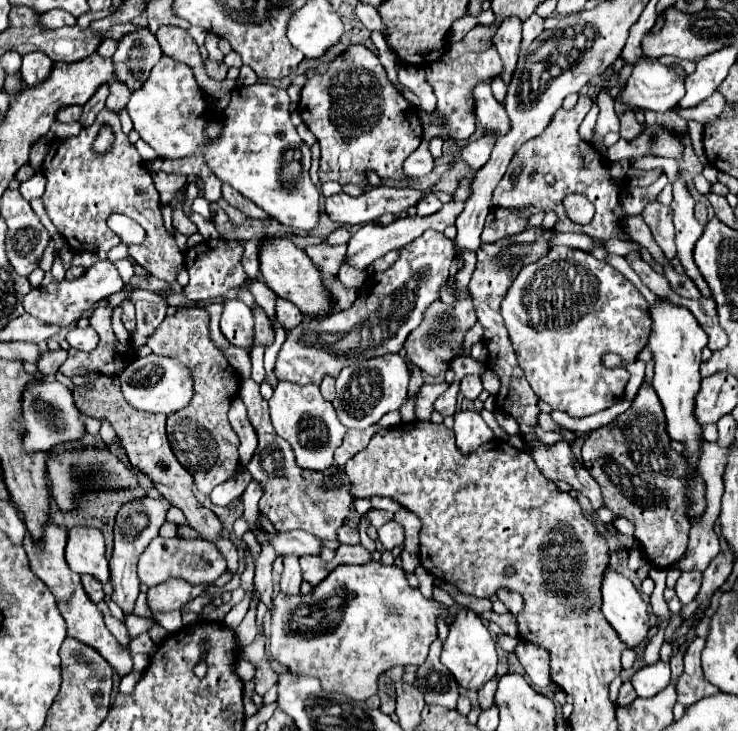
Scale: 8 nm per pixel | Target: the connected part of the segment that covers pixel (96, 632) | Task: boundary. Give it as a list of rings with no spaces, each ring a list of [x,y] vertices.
[[[50,524],[46,528],[42,544],[34,544],[34,540],[32,540],[30,534],[26,534],[26,538],[24,538],[24,548],[26,548],[28,558],[30,558],[30,568],[46,584],[46,588],[54,594],[56,604],[58,604],[58,610],[60,610],[62,618],[66,620],[68,636],[80,640],[86,646],[92,646],[118,672],[118,676],[126,676],[126,674],[132,672],[132,666],[134,666],[132,656],[130,656],[130,650],[126,650],[124,646],[120,646],[118,640],[114,640],[114,636],[106,628],[104,618],[102,618],[102,612],[86,596],[84,588],[80,584],[80,576],[74,574],[68,568],[68,564],[64,560],[64,546],[66,546],[66,530],[62,526],[56,526],[56,524]]]

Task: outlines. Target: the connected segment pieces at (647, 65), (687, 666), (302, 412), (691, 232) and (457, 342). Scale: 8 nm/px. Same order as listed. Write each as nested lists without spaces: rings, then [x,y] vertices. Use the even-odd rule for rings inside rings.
[[[644,58],[644,60],[636,62],[636,66],[632,68],[632,76],[628,78],[624,90],[616,96],[616,100],[632,110],[666,112],[678,104],[678,100],[684,96],[684,90],[686,90],[684,76],[678,76],[672,66],[660,64],[656,58]]]
[[[696,638],[690,648],[686,650],[684,656],[684,672],[682,676],[676,680],[676,694],[678,694],[678,702],[684,704],[686,708],[692,706],[694,702],[716,694],[718,688],[712,686],[710,682],[706,682],[704,674],[702,674],[702,666],[700,666],[700,652],[704,650],[706,640],[704,638]]]
[[[280,382],[268,404],[270,404],[270,416],[276,434],[292,446],[296,464],[300,468],[326,470],[334,466],[332,452],[342,444],[346,426],[340,424],[332,404],[322,398],[318,386],[298,386],[290,382]]]
[[[680,174],[674,188],[674,200],[670,204],[672,212],[674,212],[674,226],[676,226],[676,246],[678,246],[678,258],[680,264],[684,266],[684,274],[690,276],[694,280],[694,284],[698,286],[700,294],[704,298],[710,298],[710,288],[704,282],[702,274],[698,272],[696,264],[694,264],[694,244],[700,240],[704,224],[700,224],[694,218],[694,198],[690,196],[688,188],[684,186],[684,176]]]
[[[456,280],[452,284],[452,292],[456,298],[456,306],[448,306],[442,300],[434,300],[434,304],[430,304],[430,308],[426,308],[420,326],[414,328],[414,332],[410,332],[410,336],[406,338],[406,344],[404,344],[408,360],[430,376],[446,372],[450,368],[452,360],[456,356],[462,356],[464,336],[476,324],[476,312],[474,312],[470,292],[460,292],[456,288]]]

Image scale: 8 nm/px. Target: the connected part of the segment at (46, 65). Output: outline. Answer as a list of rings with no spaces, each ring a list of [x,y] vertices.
[[[28,52],[22,56],[22,76],[26,86],[36,86],[48,78],[52,70],[52,60],[44,52]]]

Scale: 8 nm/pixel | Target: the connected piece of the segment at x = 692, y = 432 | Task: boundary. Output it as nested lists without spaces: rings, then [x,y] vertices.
[[[662,300],[654,308],[650,308],[652,314],[652,334],[648,340],[648,348],[656,360],[656,374],[654,374],[654,390],[662,402],[664,416],[666,416],[666,432],[674,442],[684,444],[682,456],[686,456],[686,464],[690,468],[686,476],[686,502],[688,502],[688,520],[696,520],[706,510],[706,488],[698,472],[698,450],[702,444],[702,426],[698,424],[694,416],[694,396],[700,388],[700,352],[708,344],[706,332],[700,328],[694,316],[682,306],[670,304]]]

